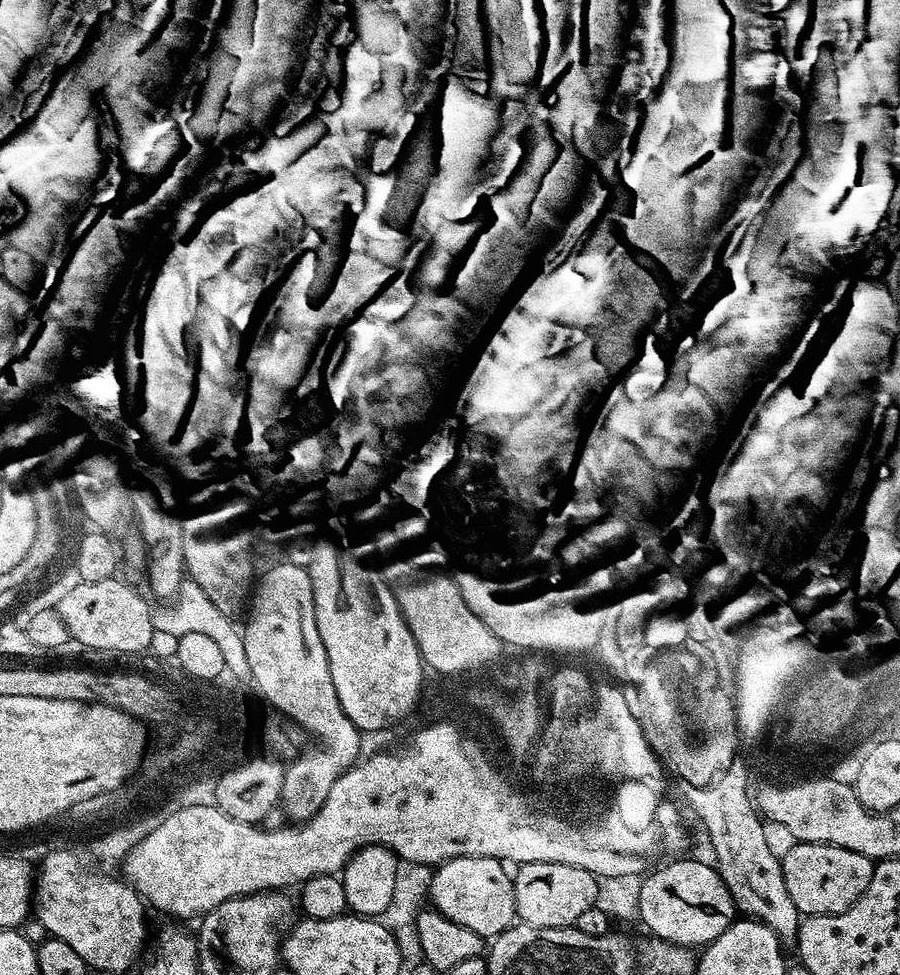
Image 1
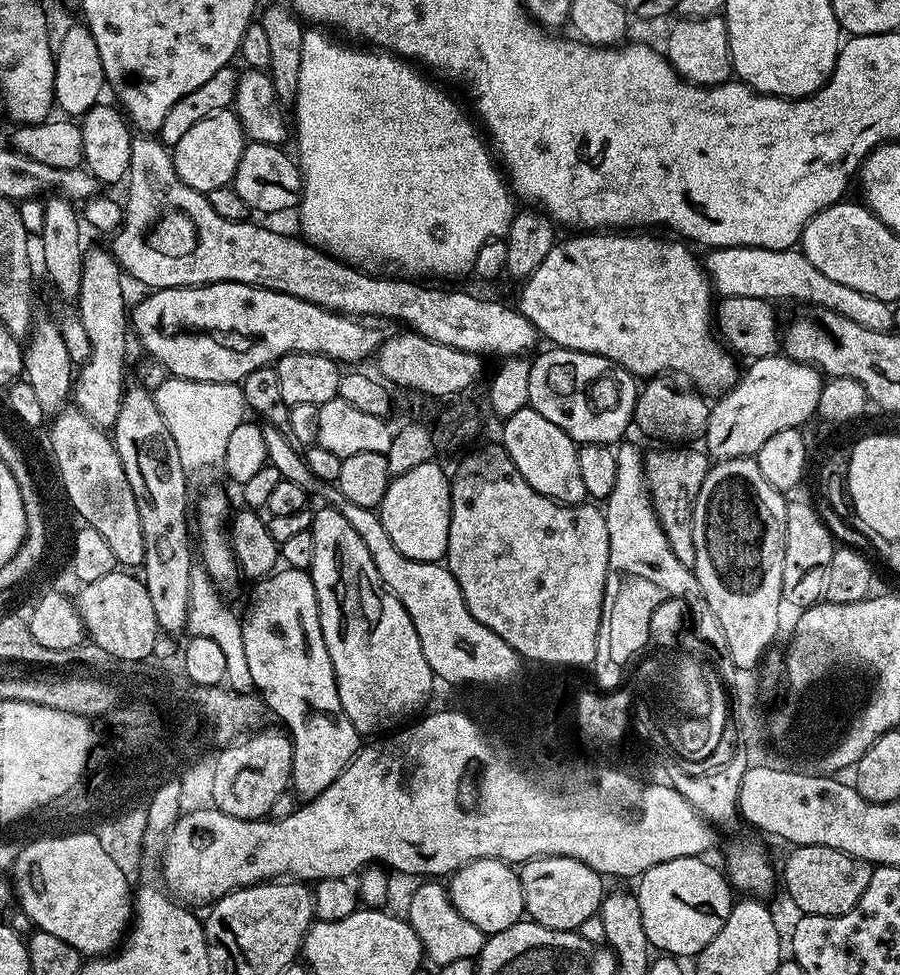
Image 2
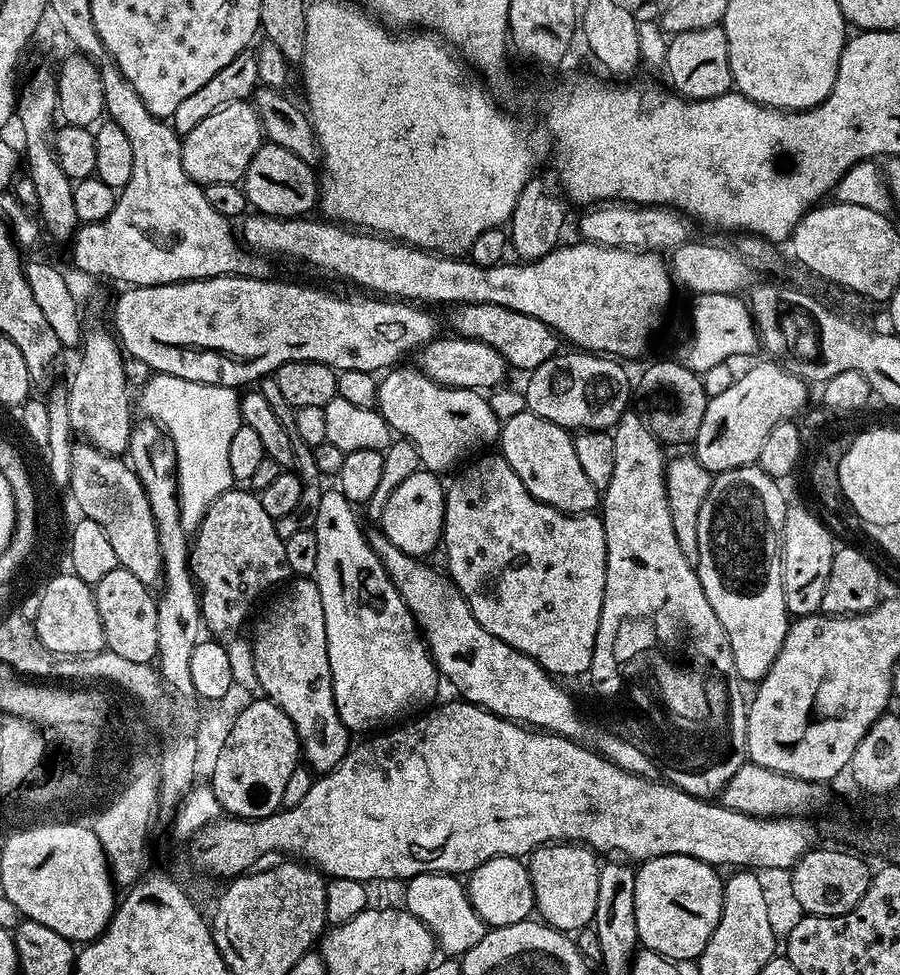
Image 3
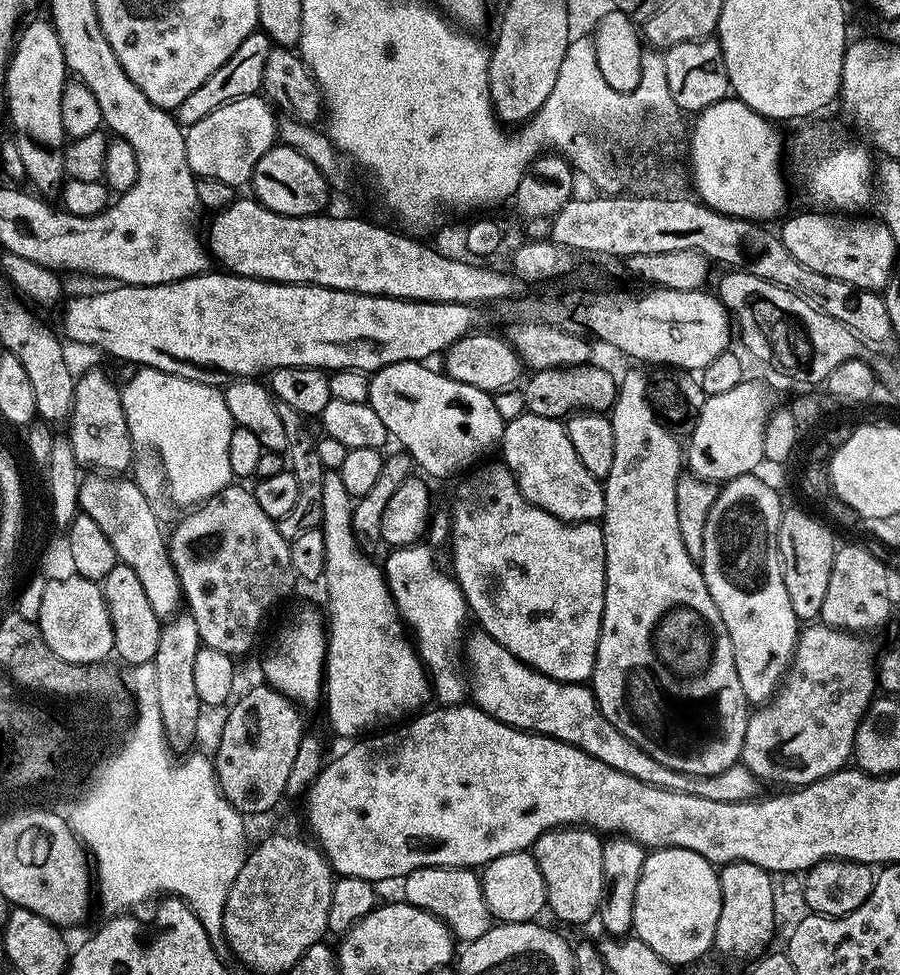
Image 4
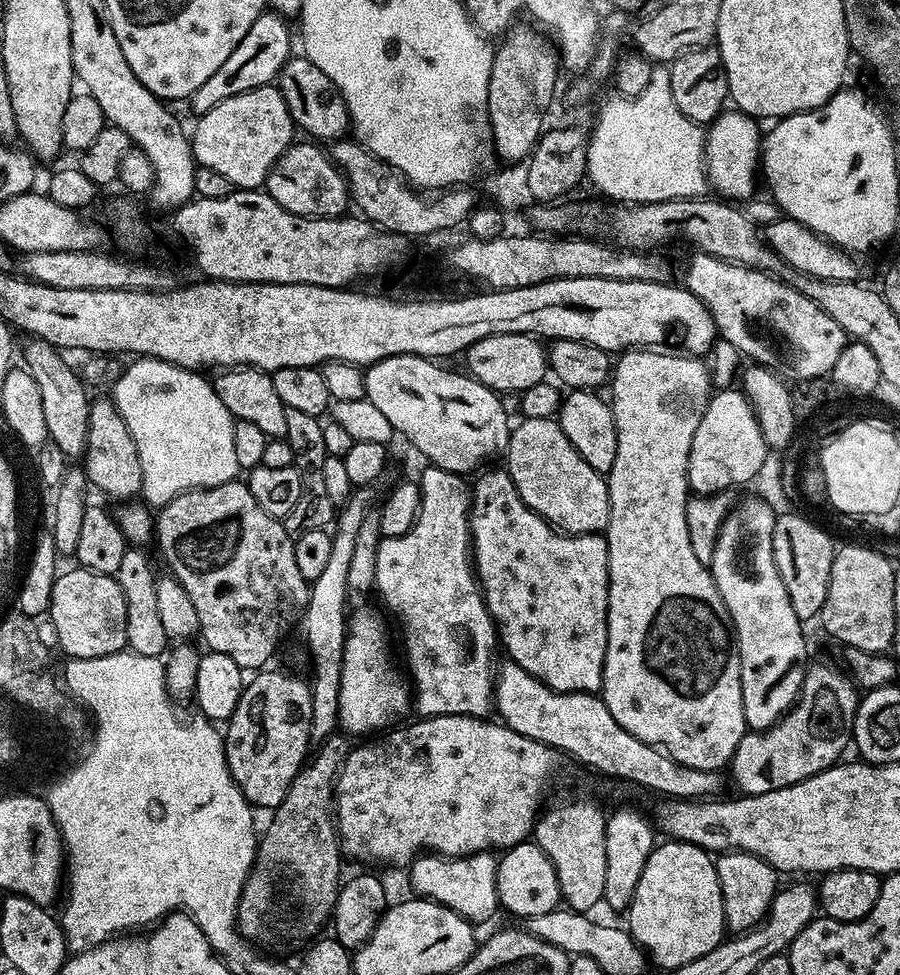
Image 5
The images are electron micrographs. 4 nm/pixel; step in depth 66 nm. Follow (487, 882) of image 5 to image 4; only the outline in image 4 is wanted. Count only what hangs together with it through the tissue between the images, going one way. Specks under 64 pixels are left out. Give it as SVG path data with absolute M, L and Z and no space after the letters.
M446 866L419 868L403 877L403 884L403 899L437 916L452 931L457 941L477 940L482 938L482 934L492 929L494 917L492 911L486 906L480 876L473 869L447 868Z

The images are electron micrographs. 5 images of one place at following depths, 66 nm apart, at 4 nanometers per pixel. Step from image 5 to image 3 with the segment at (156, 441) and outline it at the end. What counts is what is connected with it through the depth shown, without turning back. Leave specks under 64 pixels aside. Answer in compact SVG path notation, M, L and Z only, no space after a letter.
M163 374L149 375L138 396L138 408L147 419L156 421L174 442L176 489L182 530L195 534L204 515L222 494L234 487L230 470L230 441L242 423L237 389L190 382Z

